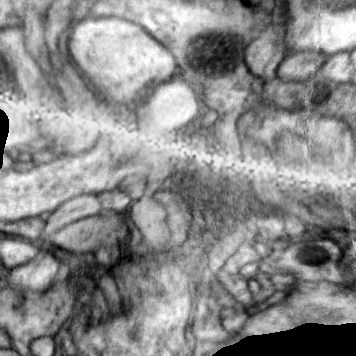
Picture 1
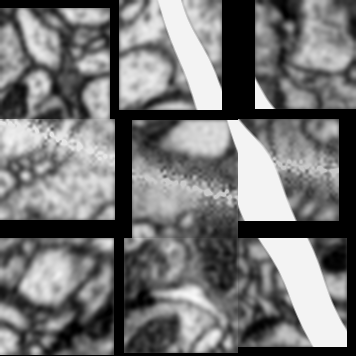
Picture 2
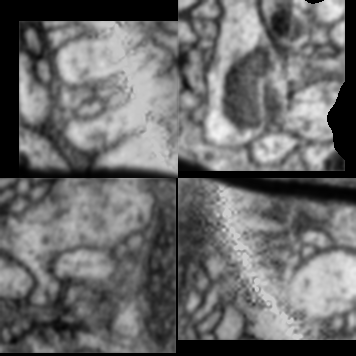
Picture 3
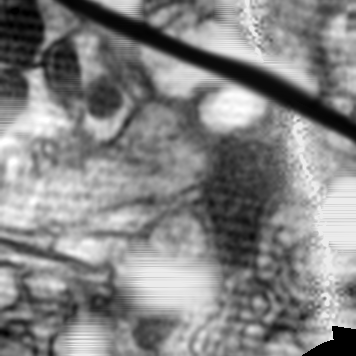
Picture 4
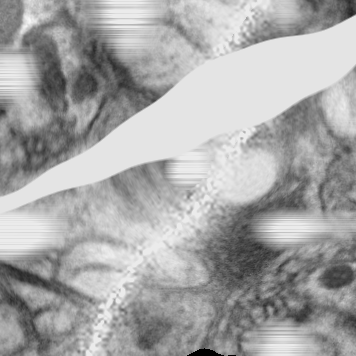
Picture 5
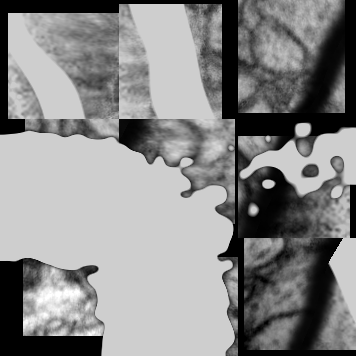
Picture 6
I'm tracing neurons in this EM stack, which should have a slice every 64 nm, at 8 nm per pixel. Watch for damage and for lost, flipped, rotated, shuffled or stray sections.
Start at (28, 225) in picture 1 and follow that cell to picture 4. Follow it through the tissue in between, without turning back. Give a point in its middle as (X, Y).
(40, 241)

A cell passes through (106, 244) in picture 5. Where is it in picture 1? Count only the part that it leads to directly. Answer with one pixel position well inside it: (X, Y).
(77, 208)

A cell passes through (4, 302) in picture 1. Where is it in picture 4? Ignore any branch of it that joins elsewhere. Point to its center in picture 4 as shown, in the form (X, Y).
(43, 330)

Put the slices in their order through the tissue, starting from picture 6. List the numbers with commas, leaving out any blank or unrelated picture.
6, 3, 2, 4, 5, 1

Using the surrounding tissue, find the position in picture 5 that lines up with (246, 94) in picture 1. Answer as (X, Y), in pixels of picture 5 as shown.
(331, 160)

